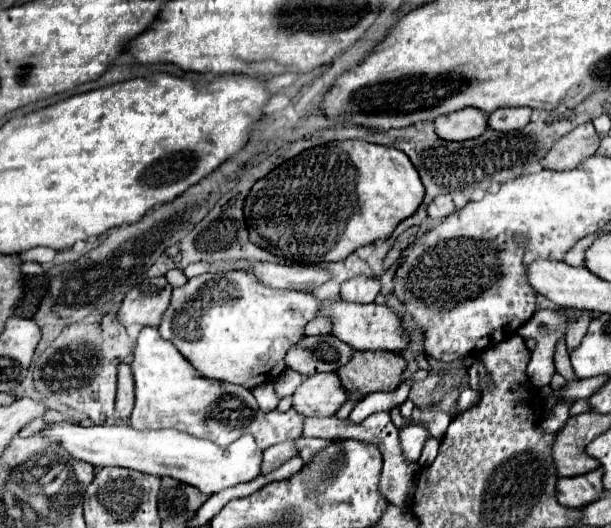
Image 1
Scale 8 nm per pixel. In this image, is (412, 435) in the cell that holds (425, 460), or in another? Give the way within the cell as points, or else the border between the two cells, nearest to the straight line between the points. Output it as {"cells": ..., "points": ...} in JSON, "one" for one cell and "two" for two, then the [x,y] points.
{"cells":"two","points":[[418,463],[418,460],[422,455],[422,450],[424,449],[424,444],[426,443],[426,440],[428,440],[429,435]]}

